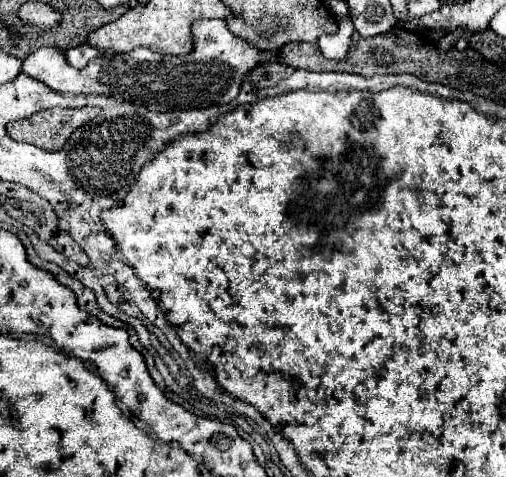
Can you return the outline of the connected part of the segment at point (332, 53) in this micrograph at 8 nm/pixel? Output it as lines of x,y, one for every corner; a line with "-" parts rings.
345,18
339,22
339,32
333,36
321,36
319,38
319,50
327,60
345,60
347,52
349,52
349,44
351,44
351,36
353,36
353,24
351,18

